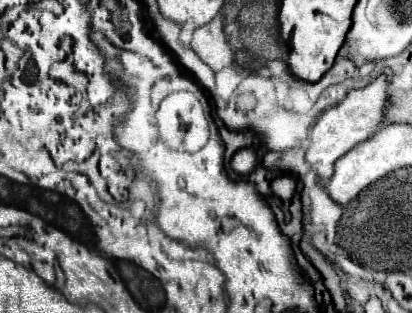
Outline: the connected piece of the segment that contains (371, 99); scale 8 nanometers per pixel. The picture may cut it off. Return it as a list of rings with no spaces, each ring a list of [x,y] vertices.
[[[378,76],[368,86],[360,88],[360,90],[350,90],[348,96],[340,104],[336,104],[320,114],[320,118],[316,120],[316,124],[312,128],[310,146],[306,148],[306,156],[304,156],[320,180],[328,180],[334,172],[334,162],[338,158],[342,158],[356,144],[368,140],[382,126],[384,102],[388,98],[386,88],[388,88],[386,76]]]

